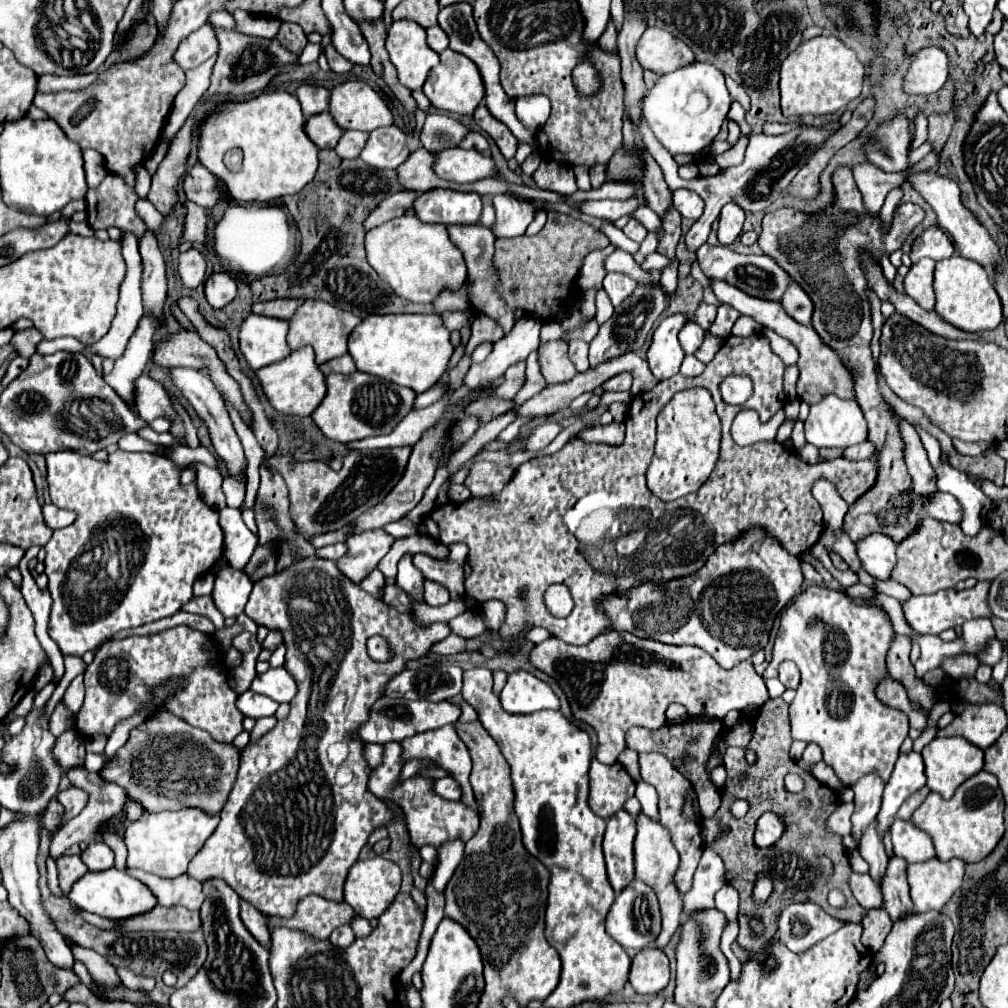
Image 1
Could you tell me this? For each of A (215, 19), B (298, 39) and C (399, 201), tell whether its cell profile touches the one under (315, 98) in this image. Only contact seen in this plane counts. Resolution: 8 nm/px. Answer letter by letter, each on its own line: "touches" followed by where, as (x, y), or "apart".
A: apart
B: apart
C: apart

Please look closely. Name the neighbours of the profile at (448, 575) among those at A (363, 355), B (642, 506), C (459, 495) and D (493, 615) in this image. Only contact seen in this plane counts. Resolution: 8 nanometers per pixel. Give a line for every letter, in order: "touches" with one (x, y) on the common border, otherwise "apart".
A: apart
B: touches (461, 542)
C: apart
D: apart

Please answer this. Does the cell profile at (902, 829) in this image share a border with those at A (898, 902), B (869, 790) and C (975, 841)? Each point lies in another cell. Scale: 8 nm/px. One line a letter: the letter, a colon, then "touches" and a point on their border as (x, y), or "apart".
A: touches (901, 857)
B: apart
C: touches (927, 834)

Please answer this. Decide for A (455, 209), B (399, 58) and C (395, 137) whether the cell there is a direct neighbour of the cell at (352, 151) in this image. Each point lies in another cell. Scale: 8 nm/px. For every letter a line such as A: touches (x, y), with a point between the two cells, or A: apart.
A: apart
B: apart
C: touches (364, 146)

